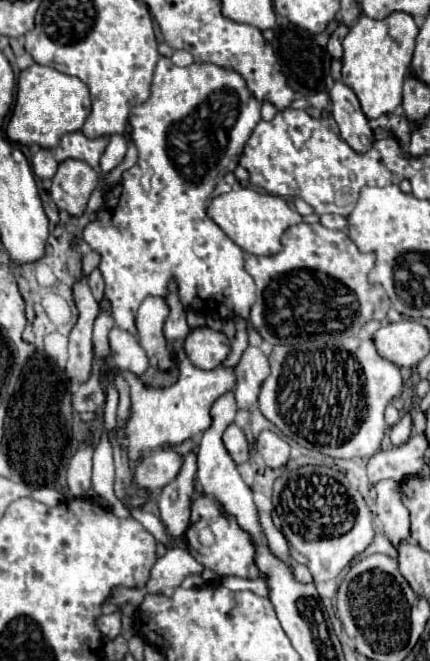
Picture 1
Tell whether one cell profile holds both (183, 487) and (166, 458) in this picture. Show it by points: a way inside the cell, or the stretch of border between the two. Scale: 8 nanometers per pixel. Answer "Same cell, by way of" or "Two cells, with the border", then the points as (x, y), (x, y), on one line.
Two cells, with the border (158, 494), (163, 487), (166, 487), (178, 478), (179, 473), (182, 471), (183, 456)

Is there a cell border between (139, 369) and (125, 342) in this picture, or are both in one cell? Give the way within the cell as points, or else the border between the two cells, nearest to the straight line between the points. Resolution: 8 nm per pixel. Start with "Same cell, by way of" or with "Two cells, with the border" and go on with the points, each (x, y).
Same cell, by way of (134, 355)

